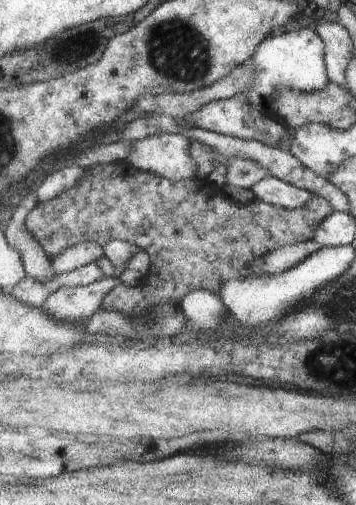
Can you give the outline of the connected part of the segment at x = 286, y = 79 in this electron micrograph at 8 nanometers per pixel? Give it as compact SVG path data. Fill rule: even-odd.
M309 28L267 37L249 62L256 68L256 79L248 94L248 102L265 117L279 118L273 108L273 98L285 87L302 93L318 93L325 90L330 81L323 39Z

